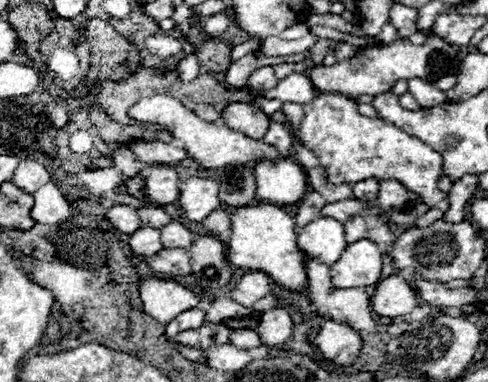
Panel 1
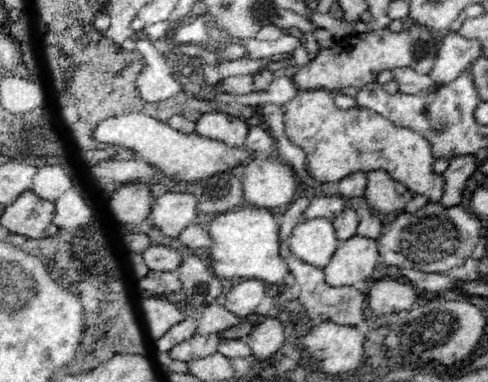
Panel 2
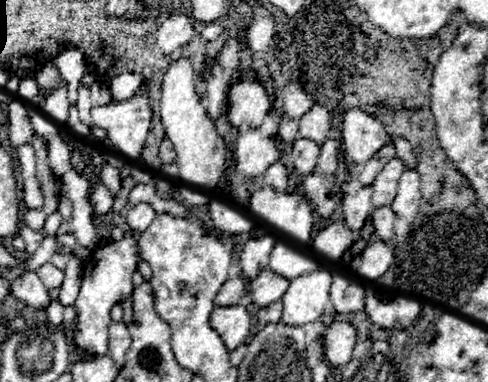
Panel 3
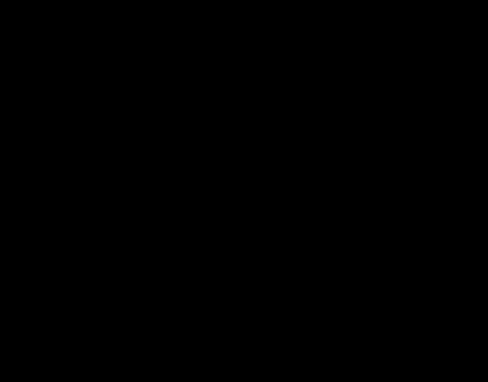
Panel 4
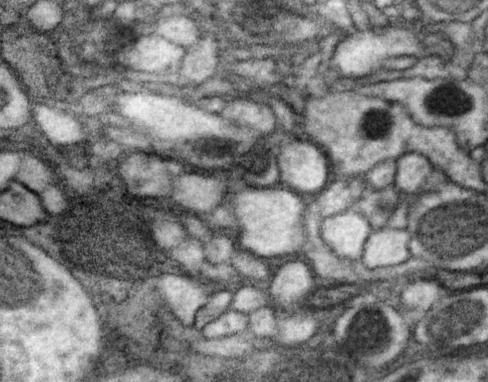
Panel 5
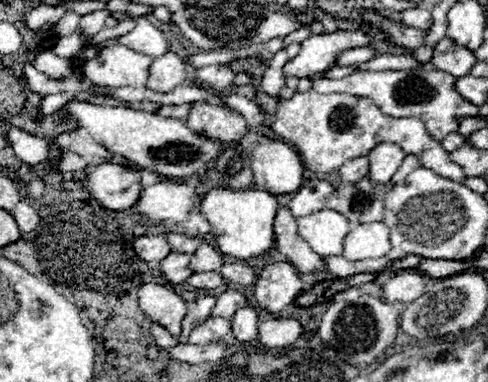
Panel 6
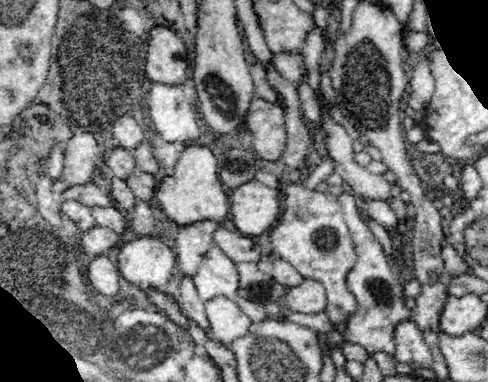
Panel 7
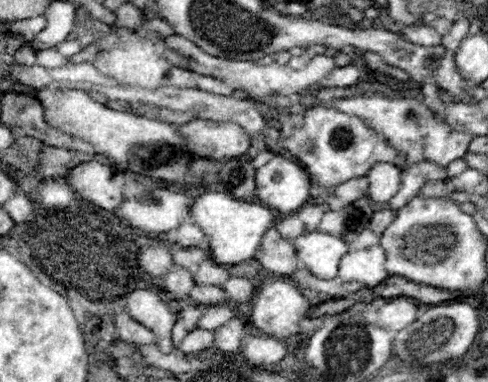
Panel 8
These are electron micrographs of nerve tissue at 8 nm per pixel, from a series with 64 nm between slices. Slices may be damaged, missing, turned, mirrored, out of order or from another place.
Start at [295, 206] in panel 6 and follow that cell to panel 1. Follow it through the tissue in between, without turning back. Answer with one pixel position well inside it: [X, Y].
[343, 211]

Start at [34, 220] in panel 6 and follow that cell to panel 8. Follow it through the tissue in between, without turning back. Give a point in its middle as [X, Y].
[18, 207]

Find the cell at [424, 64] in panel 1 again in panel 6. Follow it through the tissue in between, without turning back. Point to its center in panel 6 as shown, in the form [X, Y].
[318, 54]

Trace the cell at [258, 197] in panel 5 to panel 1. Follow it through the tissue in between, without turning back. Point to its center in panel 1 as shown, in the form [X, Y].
[264, 238]

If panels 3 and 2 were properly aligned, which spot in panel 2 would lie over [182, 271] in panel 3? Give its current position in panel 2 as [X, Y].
[333, 138]

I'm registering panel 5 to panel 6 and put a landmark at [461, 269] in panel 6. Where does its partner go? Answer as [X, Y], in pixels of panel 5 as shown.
[478, 284]

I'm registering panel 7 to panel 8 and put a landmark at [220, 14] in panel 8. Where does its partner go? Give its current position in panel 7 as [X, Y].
[372, 71]

